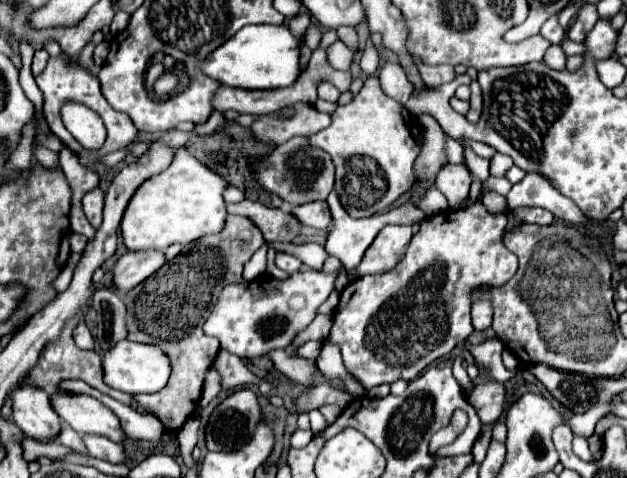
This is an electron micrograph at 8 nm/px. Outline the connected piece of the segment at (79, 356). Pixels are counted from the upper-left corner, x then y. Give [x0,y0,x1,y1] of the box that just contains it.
[25,308,149,414]

